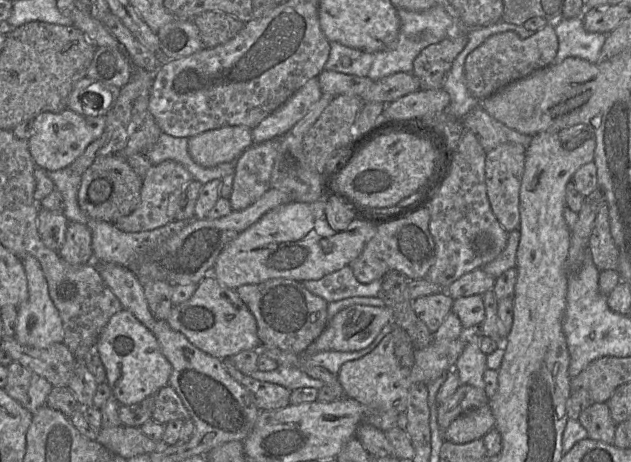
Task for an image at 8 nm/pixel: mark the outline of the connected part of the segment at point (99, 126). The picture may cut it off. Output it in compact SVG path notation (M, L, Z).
M66 108L62 112L42 112L33 119L33 134L27 140L37 167L56 171L70 166L105 129L105 116L87 117Z

